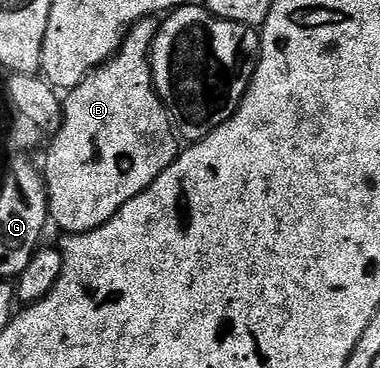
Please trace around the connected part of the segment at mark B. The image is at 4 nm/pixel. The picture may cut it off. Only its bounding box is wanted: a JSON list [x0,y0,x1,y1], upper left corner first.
[42,17,180,234]

